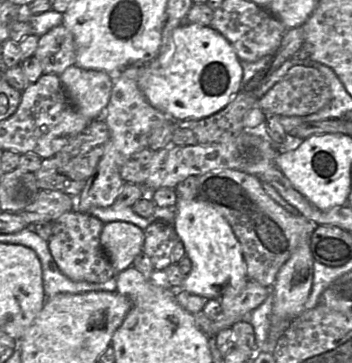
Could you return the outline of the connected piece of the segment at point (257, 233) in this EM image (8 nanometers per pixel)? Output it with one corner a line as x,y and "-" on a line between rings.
225,169
198,176
197,198
211,205
228,221
241,244
248,278
267,288
273,286
278,271
299,243
310,243
318,226
301,214
287,211
265,192
258,176
244,171

